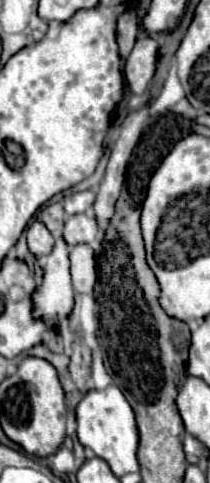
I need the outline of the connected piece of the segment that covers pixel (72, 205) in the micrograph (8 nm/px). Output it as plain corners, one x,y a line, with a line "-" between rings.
91,190
69,194
63,200
63,208
65,208
67,214
85,214
85,212
91,210
93,200
95,200
95,194

